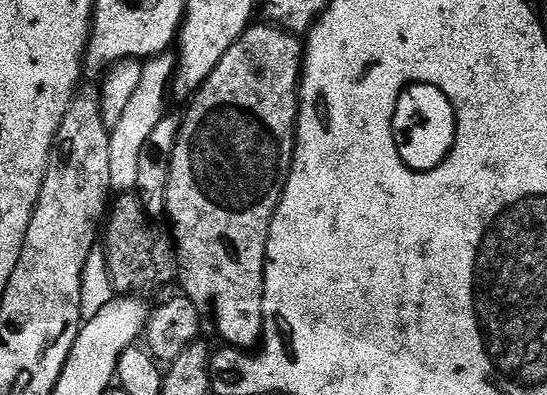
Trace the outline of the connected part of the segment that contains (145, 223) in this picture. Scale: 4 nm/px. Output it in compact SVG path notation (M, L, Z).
M125 192L118 198L103 226L103 249L114 291L121 296L150 296L172 282L174 285L179 278L179 263L170 231L160 230L153 223L156 221L136 193Z

